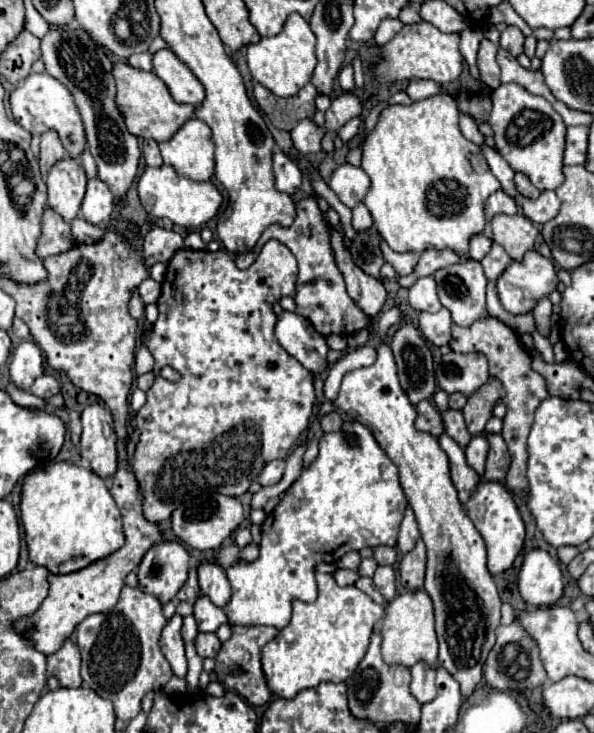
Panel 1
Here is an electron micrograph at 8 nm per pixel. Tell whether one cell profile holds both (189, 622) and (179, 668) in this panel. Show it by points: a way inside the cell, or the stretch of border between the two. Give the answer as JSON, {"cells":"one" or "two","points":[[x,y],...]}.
{"cells":"two","points":[[183,617],[183,624],[180,632],[182,635],[182,640],[185,642],[185,644]]}

